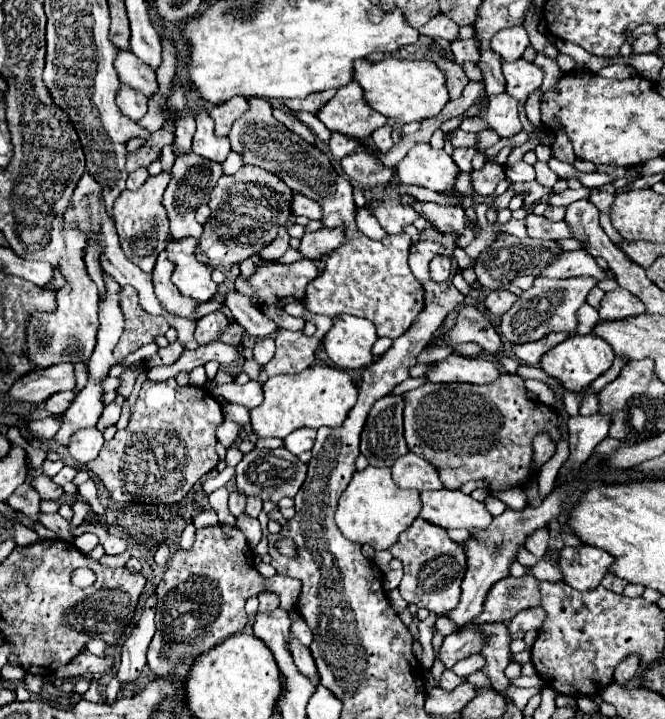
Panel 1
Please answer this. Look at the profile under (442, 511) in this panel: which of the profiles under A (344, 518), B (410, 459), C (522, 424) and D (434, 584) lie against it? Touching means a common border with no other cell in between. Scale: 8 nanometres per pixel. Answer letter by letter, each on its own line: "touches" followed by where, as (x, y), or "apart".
A: touches (421, 503)
B: touches (431, 489)
C: touches (451, 489)
D: touches (432, 523)

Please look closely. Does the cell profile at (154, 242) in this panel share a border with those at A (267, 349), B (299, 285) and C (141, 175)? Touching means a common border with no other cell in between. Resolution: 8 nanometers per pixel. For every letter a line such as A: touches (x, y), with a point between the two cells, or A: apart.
A: apart
B: apart
C: touches (139, 187)

